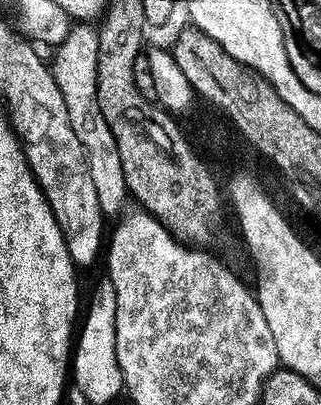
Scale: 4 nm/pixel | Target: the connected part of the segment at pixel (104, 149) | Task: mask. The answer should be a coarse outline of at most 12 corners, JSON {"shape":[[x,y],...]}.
{"shape":[[96,29],[54,49],[55,81],[87,155],[104,217],[129,193],[97,102]]}

